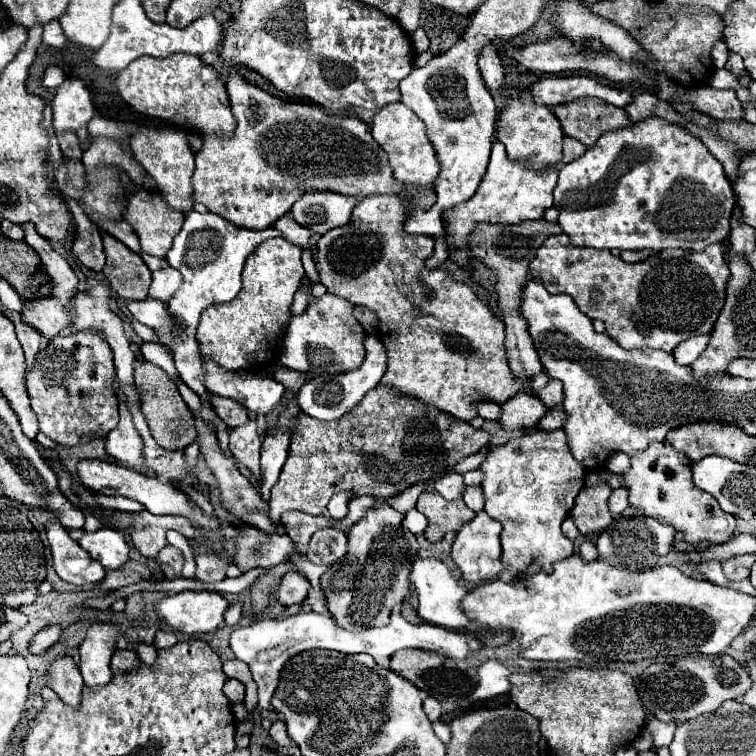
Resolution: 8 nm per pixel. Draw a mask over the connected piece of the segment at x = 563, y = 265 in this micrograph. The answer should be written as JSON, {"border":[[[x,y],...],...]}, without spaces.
{"border":[[[565,234],[549,236],[543,242],[535,260],[529,264],[529,272],[533,278],[543,282],[549,294],[569,294],[583,314],[587,314],[591,320],[603,320],[607,334],[623,348],[633,350],[649,346],[665,352],[673,352],[673,348],[683,340],[713,330],[713,324],[725,302],[725,282],[729,278],[729,268],[721,244],[711,244],[703,252],[661,250],[643,262],[627,264],[609,250],[577,248]]]}

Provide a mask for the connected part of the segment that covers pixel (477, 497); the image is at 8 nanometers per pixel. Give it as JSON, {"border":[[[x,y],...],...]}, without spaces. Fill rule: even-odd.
{"border":[[[469,486],[465,490],[465,494],[463,494],[463,500],[475,512],[479,512],[479,510],[485,508],[485,494],[483,494],[483,488],[481,486]]]}

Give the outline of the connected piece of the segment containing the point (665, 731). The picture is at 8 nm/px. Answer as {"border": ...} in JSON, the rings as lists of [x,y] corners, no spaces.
{"border":[[[647,714],[645,726],[653,734],[653,742],[655,742],[657,748],[671,744],[673,734],[675,734],[675,722],[661,722],[653,714]]]}

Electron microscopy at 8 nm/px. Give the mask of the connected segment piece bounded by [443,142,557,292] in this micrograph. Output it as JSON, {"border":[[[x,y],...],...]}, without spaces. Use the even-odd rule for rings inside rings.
{"border":[[[501,142],[493,144],[491,162],[487,168],[487,174],[483,182],[479,184],[475,196],[451,210],[443,212],[445,220],[445,232],[451,248],[451,258],[459,264],[475,264],[475,276],[477,282],[493,292],[493,274],[487,270],[479,260],[471,256],[471,250],[467,246],[467,238],[473,232],[473,228],[479,222],[497,222],[497,224],[519,224],[523,220],[539,220],[543,218],[545,210],[553,206],[553,188],[557,184],[557,170],[553,172],[533,172],[527,168],[521,168],[519,162],[511,162],[505,154],[505,146]]]}

